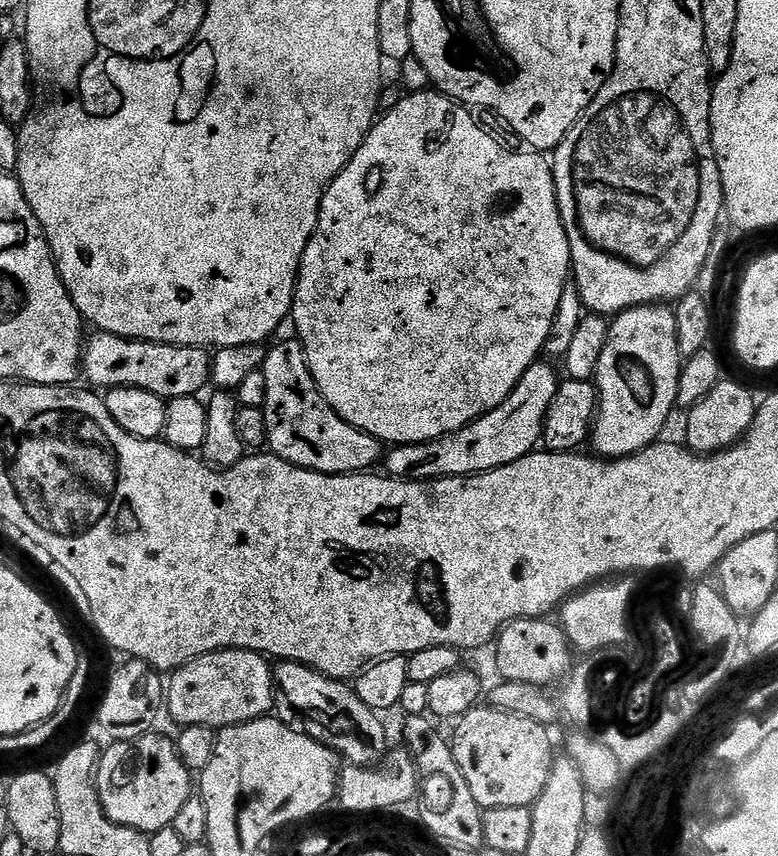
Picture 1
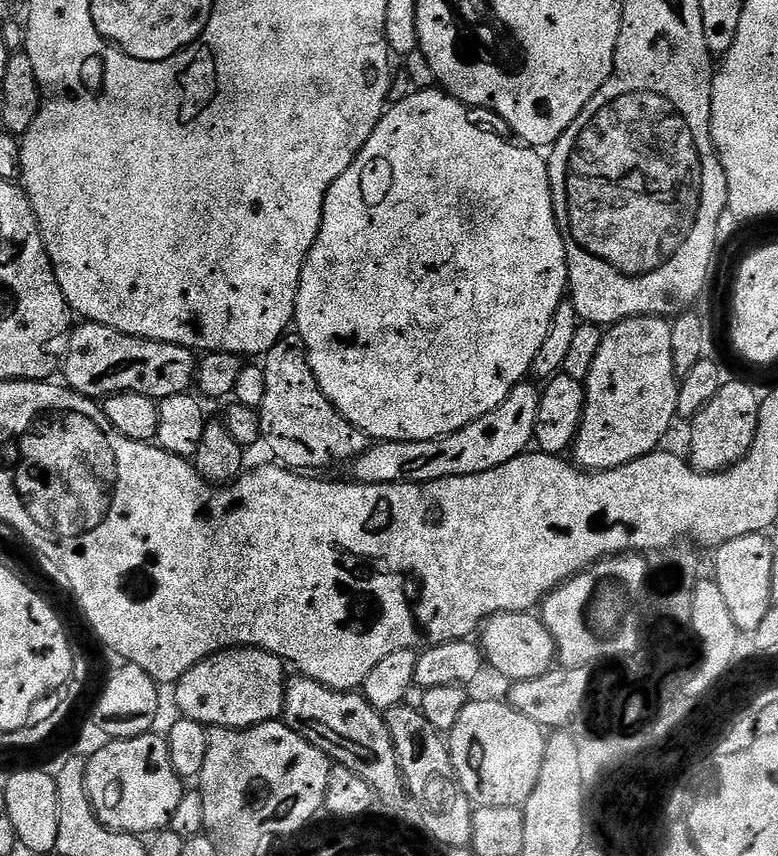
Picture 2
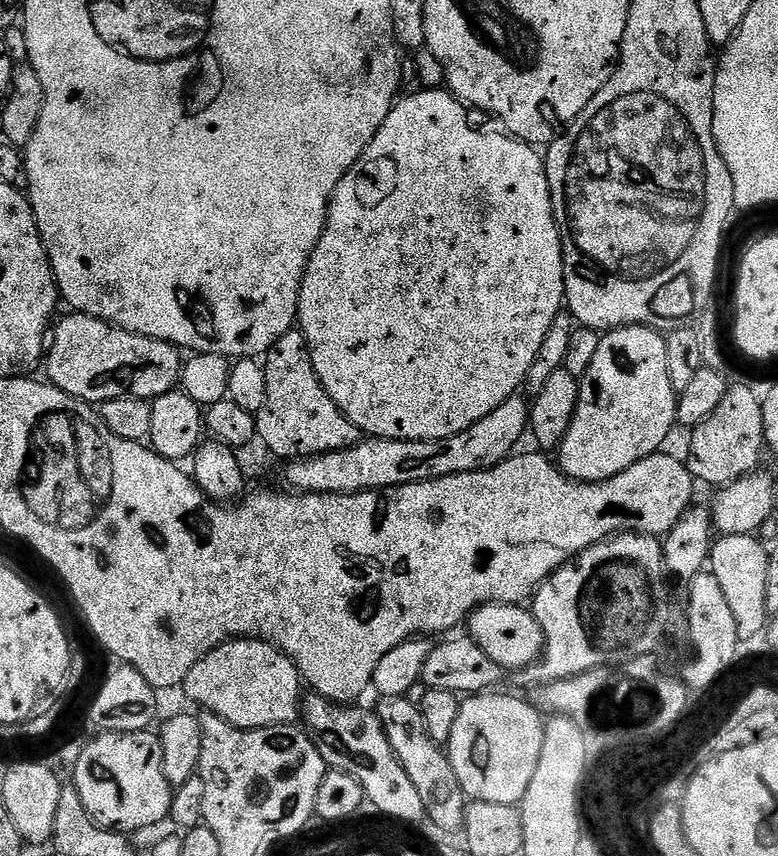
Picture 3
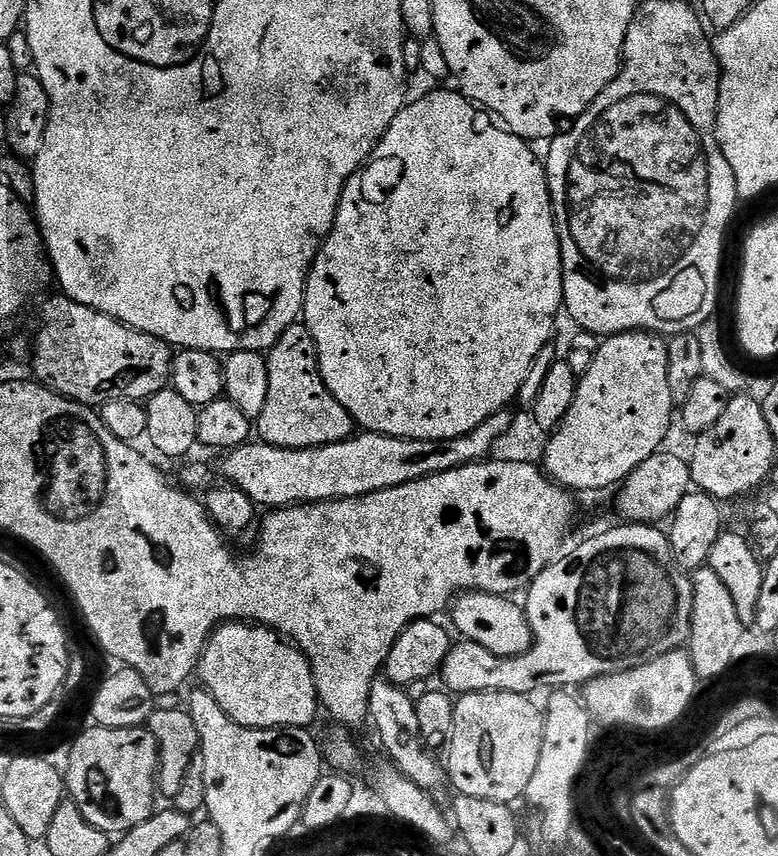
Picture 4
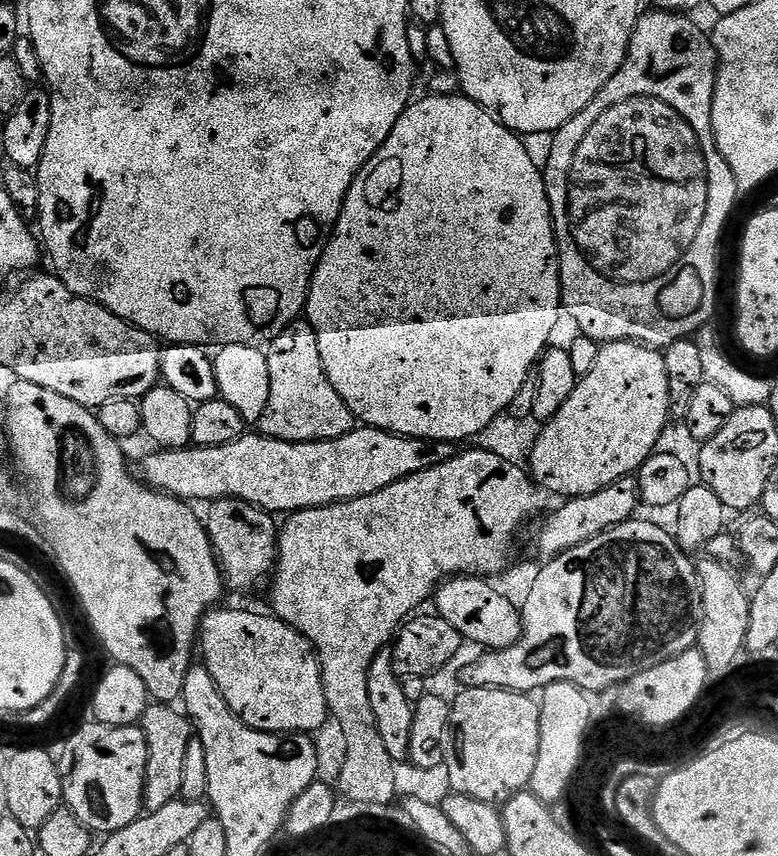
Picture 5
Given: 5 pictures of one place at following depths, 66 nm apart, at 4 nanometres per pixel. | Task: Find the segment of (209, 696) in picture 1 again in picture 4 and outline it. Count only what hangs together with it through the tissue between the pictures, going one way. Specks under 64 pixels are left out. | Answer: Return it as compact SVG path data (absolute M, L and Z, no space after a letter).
M225 622L213 632L208 640L208 644L204 647L204 652L200 656L200 666L198 669L199 683L214 698L214 702L218 702L218 706L222 706L222 710L226 710L226 714L238 726L243 728L308 728L316 720L316 712L318 713L318 697L316 694L316 683L314 682L314 674L310 662L304 656L304 653L296 647L295 644L284 639L280 633L275 632L273 628L264 628L255 622Z

